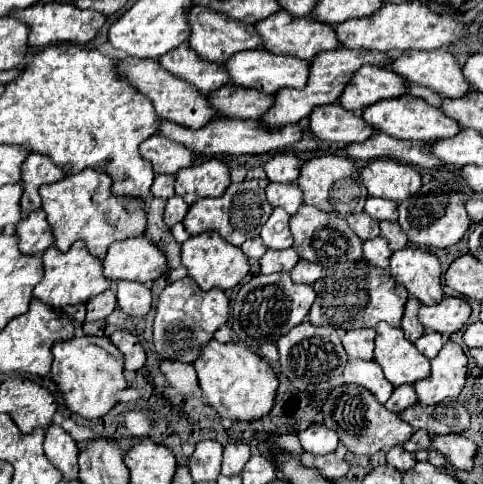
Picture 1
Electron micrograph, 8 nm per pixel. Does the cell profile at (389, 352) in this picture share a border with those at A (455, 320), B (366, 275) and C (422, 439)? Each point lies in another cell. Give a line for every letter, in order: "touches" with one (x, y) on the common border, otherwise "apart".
A: apart
B: touches (386, 323)
C: apart

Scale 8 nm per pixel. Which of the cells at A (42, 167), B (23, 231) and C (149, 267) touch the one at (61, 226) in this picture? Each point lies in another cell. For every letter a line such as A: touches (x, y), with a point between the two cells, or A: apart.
A: touches (46, 184)
B: touches (48, 225)
C: touches (120, 240)

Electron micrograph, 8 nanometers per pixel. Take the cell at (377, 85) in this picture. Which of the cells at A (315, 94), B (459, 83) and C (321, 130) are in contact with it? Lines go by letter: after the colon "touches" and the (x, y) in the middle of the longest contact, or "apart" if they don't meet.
A: touches (356, 71)
B: touches (396, 73)
C: touches (347, 109)

